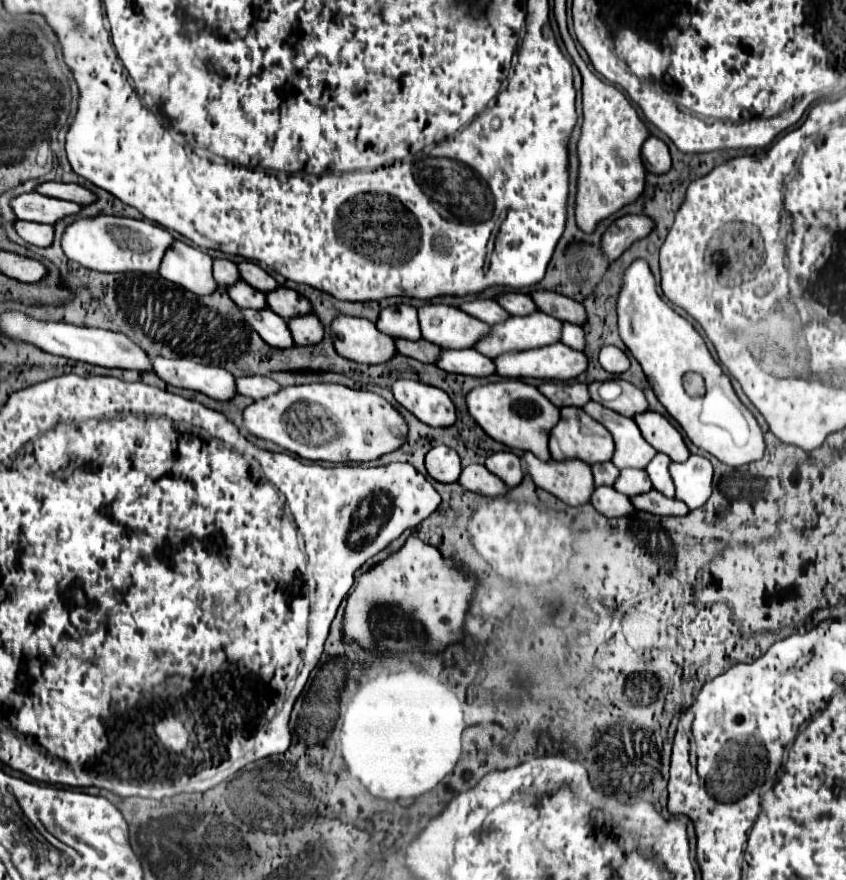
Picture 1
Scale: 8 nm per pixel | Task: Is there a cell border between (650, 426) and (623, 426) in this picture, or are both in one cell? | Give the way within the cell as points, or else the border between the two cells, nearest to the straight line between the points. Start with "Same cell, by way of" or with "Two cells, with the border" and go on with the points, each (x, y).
Two cells, with the border (633, 418), (635, 420), (635, 423), (637, 424), (637, 427), (639, 427), (640, 429), (641, 435), (643, 435), (643, 437), (658, 452)

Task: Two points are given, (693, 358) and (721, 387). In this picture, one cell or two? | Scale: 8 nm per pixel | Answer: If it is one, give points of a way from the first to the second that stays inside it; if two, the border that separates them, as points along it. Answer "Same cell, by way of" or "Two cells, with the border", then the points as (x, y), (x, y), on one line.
Same cell, by way of (711, 370)

